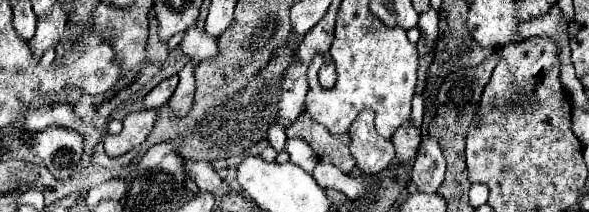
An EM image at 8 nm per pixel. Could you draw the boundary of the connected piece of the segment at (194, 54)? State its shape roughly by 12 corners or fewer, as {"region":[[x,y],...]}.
{"region":[[189,27],[181,51],[191,61],[209,61],[217,43],[199,27]]}

